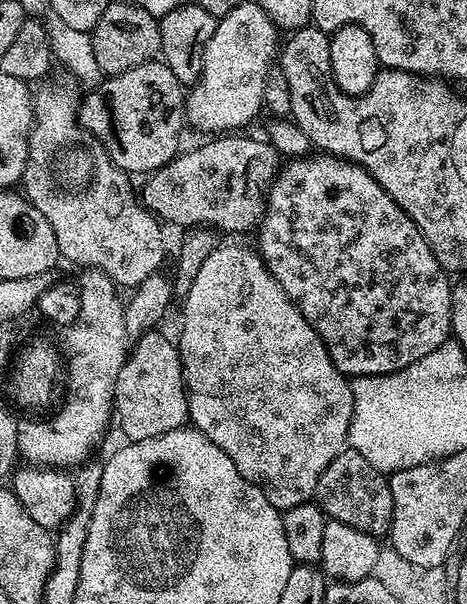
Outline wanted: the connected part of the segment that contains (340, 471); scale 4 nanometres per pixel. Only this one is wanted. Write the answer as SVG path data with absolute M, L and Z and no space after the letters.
M345 449L339 451L322 469L322 477L318 477L314 501L324 510L325 516L334 521L342 521L342 525L350 525L364 535L373 537L387 536L392 525L394 501L390 497L389 476L385 472L374 469L362 453Z

